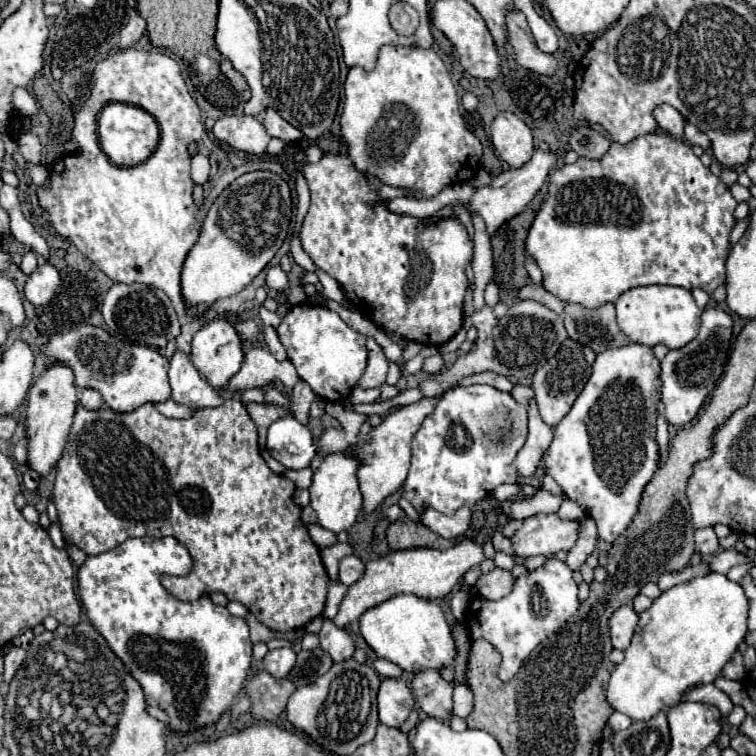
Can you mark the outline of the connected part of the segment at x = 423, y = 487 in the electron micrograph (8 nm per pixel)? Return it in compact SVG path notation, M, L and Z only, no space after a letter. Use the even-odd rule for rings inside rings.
M491 385L455 387L447 391L437 403L433 415L429 415L421 429L413 437L413 459L405 479L405 497L417 509L427 503L429 507L453 515L459 507L473 509L479 501L489 497L503 483L517 483L519 475L513 465L517 451L527 437L527 407L517 403L511 393L503 393Z

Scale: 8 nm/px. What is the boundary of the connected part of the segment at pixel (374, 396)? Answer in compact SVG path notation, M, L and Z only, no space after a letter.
M357 387L352 390L350 394L350 402L352 404L364 404L364 403L373 403L380 397L380 389L362 389Z

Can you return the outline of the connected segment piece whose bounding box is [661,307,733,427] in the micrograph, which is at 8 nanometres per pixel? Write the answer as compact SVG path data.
M707 307L701 315L699 335L693 341L689 341L685 347L669 351L665 355L665 359L661 361L661 381L663 381L661 401L665 405L667 423L675 427L683 427L693 421L693 417L701 409L705 397L711 393L723 371L729 353L731 327L733 327L733 319L729 313L725 313L719 307Z

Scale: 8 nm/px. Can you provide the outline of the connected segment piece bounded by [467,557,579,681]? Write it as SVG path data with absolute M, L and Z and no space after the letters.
M551 557L547 563L535 571L529 571L515 579L513 591L499 599L499 601L485 601L485 599L473 599L467 613L467 623L471 629L471 639L485 639L489 641L503 657L499 667L499 679L509 681L515 677L523 661L529 657L529 653L545 639L549 633L555 633L565 625L573 613L577 613L579 601L577 601L577 583L573 579L573 571L567 567L565 561Z

